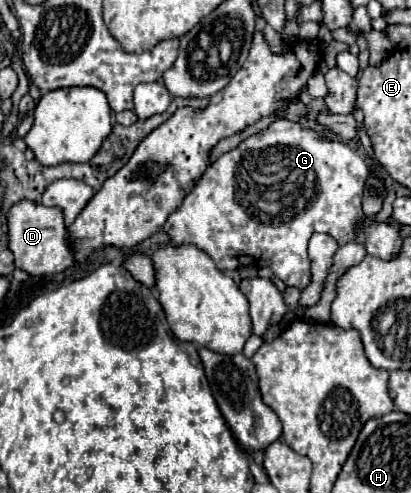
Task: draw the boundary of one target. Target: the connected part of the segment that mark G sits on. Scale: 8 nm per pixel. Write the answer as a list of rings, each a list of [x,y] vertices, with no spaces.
[[[278,119],[270,123],[270,127],[242,141],[236,149],[218,157],[186,195],[182,207],[168,217],[162,231],[168,233],[170,245],[174,247],[196,245],[208,253],[220,271],[244,265],[270,267],[286,287],[302,291],[312,281],[310,261],[306,255],[312,233],[328,233],[338,241],[338,245],[358,239],[358,229],[364,219],[362,193],[366,177],[368,165],[350,145],[326,139],[316,129],[302,127],[300,123]]]

